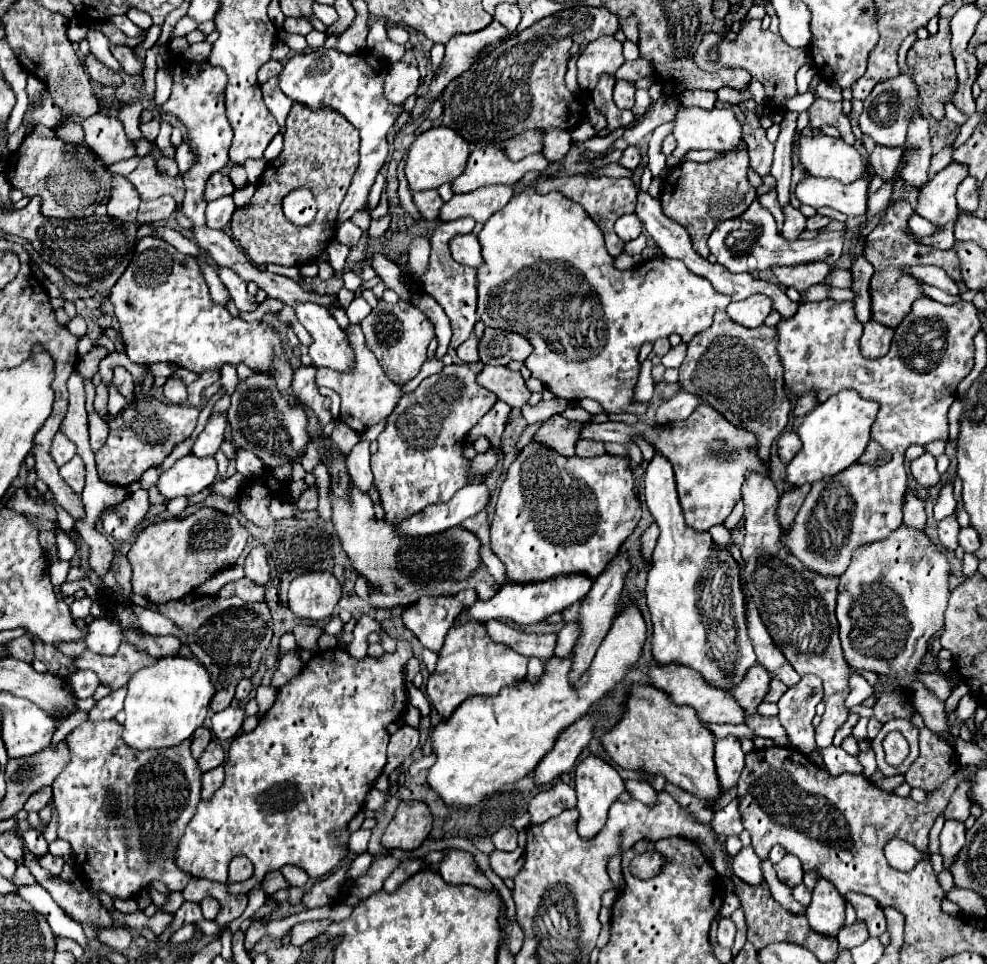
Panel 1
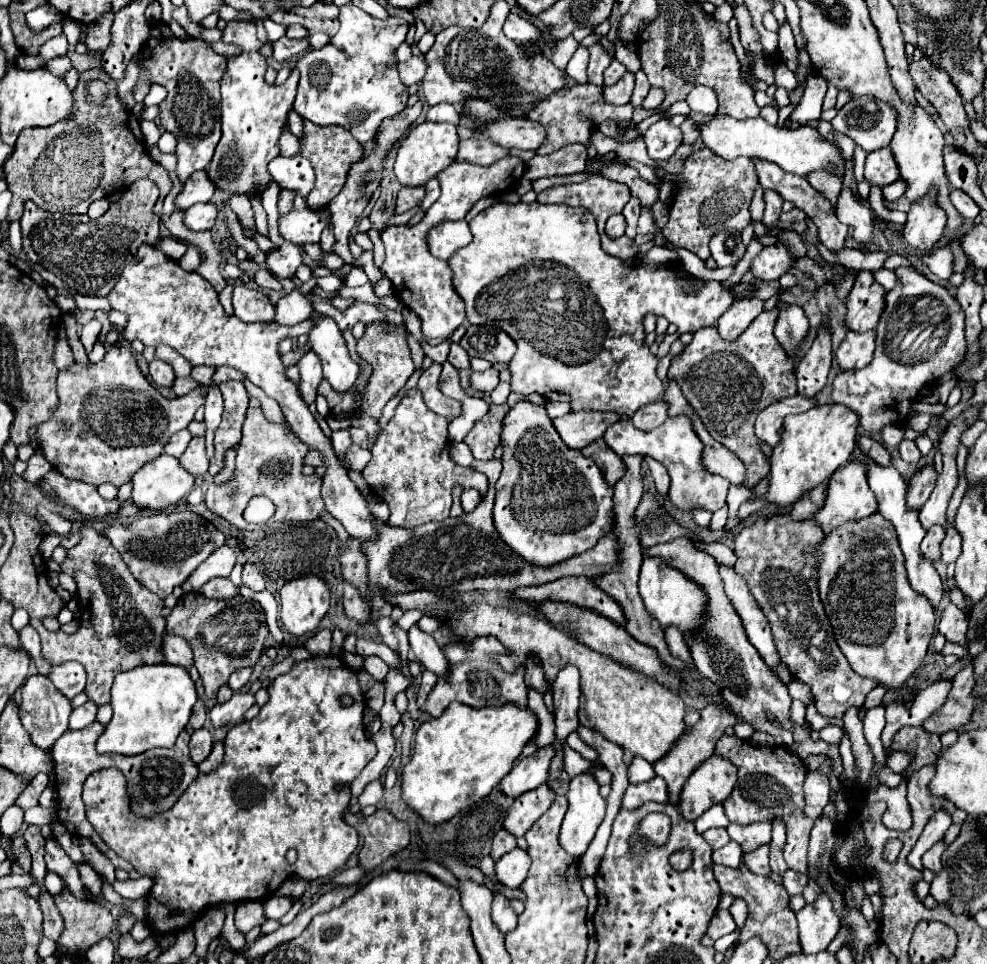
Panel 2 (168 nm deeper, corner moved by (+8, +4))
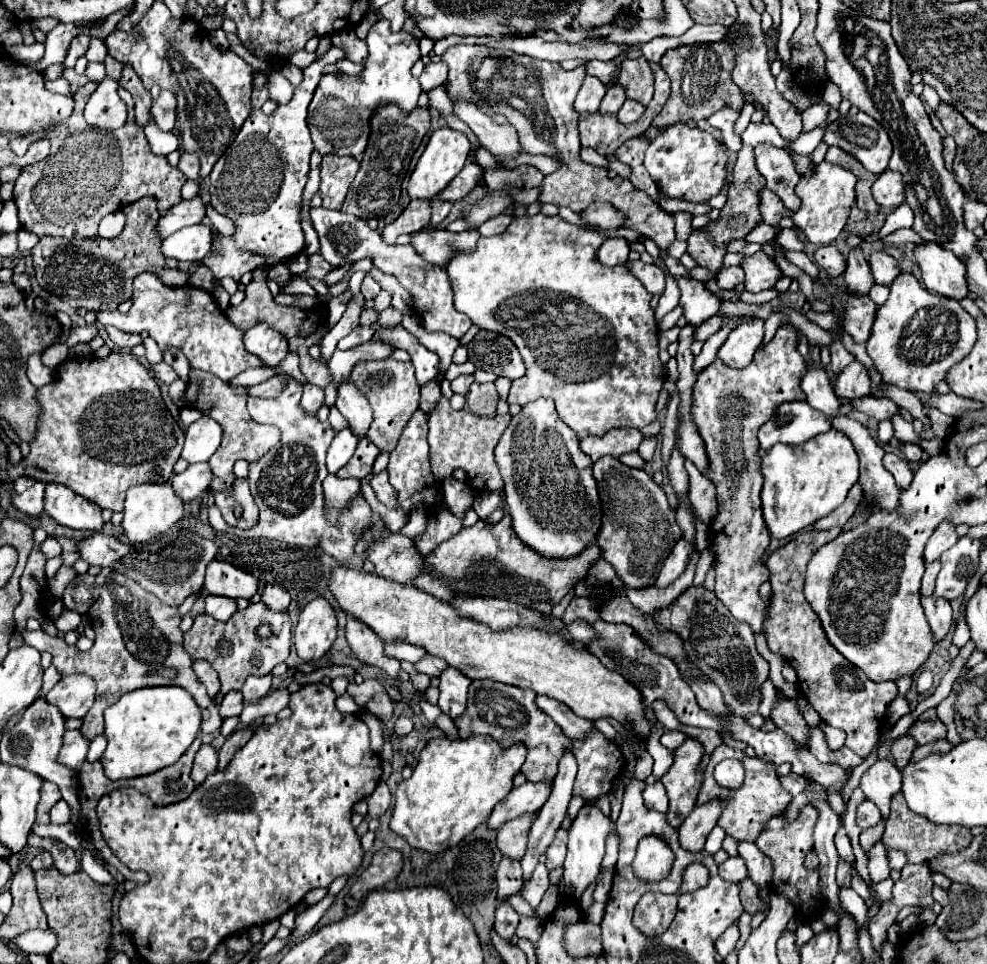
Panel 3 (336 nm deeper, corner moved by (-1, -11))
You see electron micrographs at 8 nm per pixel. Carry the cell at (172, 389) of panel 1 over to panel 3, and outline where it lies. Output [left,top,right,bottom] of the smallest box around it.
[153,361,177,385]

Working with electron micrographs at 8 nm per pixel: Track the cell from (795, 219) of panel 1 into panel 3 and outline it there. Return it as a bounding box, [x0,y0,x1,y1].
[761,189,793,225]

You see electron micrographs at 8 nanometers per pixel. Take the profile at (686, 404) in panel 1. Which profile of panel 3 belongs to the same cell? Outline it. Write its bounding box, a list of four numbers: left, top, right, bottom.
[639,435,657,459]

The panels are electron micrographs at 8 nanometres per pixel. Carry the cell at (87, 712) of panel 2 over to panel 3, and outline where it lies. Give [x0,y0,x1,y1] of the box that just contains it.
[61,729,89,769]

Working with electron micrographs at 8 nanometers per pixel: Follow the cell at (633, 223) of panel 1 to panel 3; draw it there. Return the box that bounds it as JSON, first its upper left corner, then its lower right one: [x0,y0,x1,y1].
[597,237,629,265]

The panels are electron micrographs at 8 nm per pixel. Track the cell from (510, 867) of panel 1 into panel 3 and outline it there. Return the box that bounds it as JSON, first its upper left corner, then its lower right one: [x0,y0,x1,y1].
[521,865,549,907]

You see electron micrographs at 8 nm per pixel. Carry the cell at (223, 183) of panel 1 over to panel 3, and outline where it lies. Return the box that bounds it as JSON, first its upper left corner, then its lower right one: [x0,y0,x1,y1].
[157,195,207,239]

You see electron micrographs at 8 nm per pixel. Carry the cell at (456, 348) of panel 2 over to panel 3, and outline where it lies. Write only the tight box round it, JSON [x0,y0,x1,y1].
[451,375,473,395]

